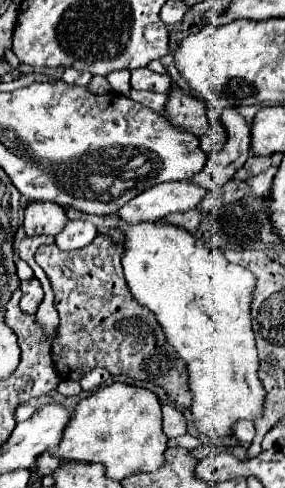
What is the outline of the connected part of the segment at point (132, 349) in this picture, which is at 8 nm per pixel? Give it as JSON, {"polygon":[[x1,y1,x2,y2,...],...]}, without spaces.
{"polygon":[[105,234,85,248,63,252,55,244,41,246,35,262,47,274,55,292,55,308,59,312,59,336,53,340,53,364,61,380,81,380,93,368,105,368,113,376,129,376,133,380,153,382,167,392,167,398,177,406,189,408,187,370,175,350,171,350,155,322,155,316,135,304,121,272,123,244,113,242]]}

